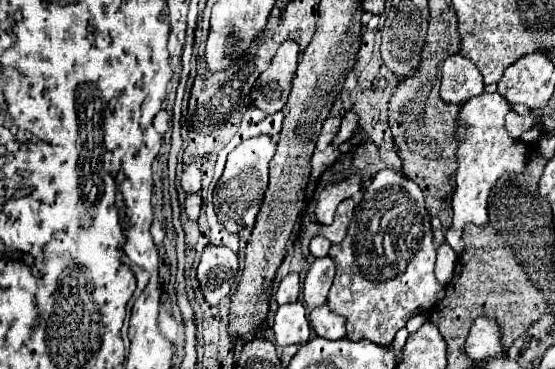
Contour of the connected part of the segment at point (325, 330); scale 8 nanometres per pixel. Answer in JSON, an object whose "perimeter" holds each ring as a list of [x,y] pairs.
{"perimeter":[[[327,304],[321,308],[315,308],[309,314],[311,326],[317,332],[317,336],[327,338],[327,340],[339,340],[345,336],[345,320],[339,314],[333,314]]]}

